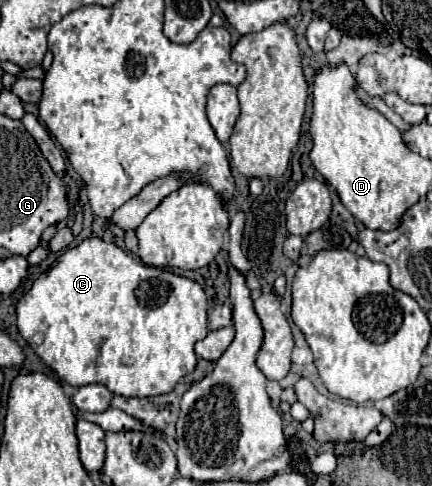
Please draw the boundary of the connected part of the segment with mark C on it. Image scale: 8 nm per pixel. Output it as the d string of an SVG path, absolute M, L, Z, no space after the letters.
M90 237L86 241L82 241L78 247L74 249L66 249L58 259L56 259L56 265L52 269L48 269L46 273L42 273L32 289L18 301L16 305L16 317L18 317L18 329L20 329L20 335L26 339L26 343L38 353L38 357L68 385L72 387L84 387L84 385L92 385L92 383L100 383L104 387L108 387L112 393L116 395L122 395L122 397L150 397L150 395L164 395L164 393L170 393L174 389L174 385L188 373L194 371L196 367L196 355L194 355L194 345L196 341L204 339L208 329L208 319L206 319L206 311L208 311L208 305L206 305L206 293L204 289L186 279L186 277L180 277L180 275L174 275L170 271L164 271L164 269L158 269L158 267L150 267L150 265L144 265L142 261L134 259L132 255L128 255L126 251L122 251L120 247L116 247L114 243L106 243L98 237Z

